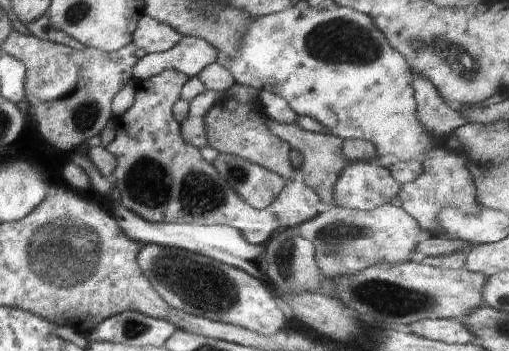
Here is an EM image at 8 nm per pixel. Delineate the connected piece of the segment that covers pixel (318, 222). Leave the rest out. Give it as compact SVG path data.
M384 204L375 210L331 206L314 219L299 225L300 237L310 240L315 247L316 263L323 278L335 278L359 272L376 264L409 262L418 242L417 223L397 205Z

